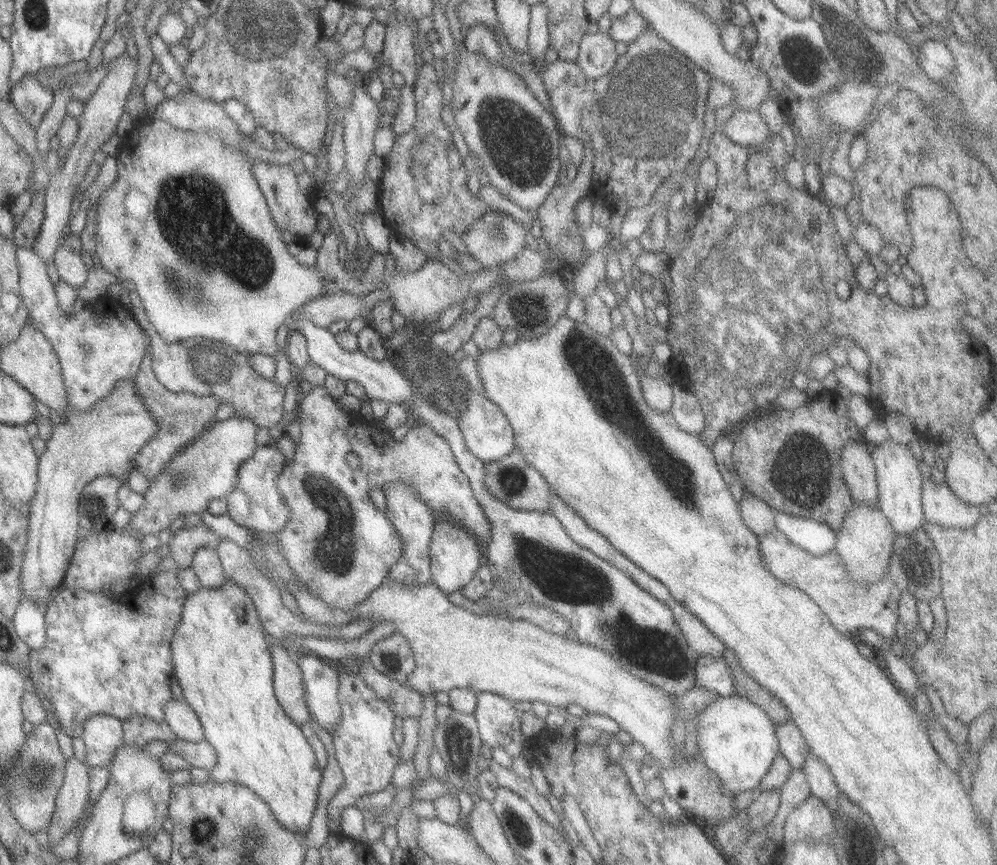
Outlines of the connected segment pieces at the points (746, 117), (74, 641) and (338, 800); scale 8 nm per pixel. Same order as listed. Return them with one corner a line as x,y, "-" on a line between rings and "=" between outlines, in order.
736,110
723,123
721,130
733,144
754,147
771,134
755,110
=
173,570
158,571
156,575
144,577
144,586
140,595
125,591
125,594
118,598
108,599
103,592
85,592
82,588
79,590
60,586
53,593
43,609
45,621
45,644
39,650
30,650
28,652
28,673
29,680
33,684
33,692
51,705
52,714
57,719
60,730
69,737
79,737
82,731
82,724
88,716
107,715
117,719
126,719
131,715
147,717
151,720
162,721
162,706
169,702
171,693
169,692
169,680
173,678
172,658
170,651
170,640
172,639
174,628
180,619
182,602
185,599
186,592
175,578
=
346,664
338,665
338,678
339,722
330,732
330,736
333,756
342,774
342,785
325,808
328,818
335,826
331,829
332,833
338,828
341,810
355,806
355,800
360,796
385,788
399,763
398,746
391,736
394,714
386,701
369,689

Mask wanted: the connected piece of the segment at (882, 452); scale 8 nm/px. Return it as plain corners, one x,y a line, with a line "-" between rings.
888,439
870,446
870,456
875,469
877,487
876,508
887,519
893,533
897,536
911,536
922,526
922,478
918,462
913,458
906,445

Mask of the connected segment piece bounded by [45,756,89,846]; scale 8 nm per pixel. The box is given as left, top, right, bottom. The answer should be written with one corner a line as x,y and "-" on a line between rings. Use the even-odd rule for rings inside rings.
74,756
65,761
64,777
45,830
48,846
57,844
82,817
88,803
88,769

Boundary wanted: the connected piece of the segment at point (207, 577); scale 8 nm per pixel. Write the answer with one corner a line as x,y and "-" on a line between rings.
200,548
190,558
190,568
200,588
221,588
226,578
214,548

